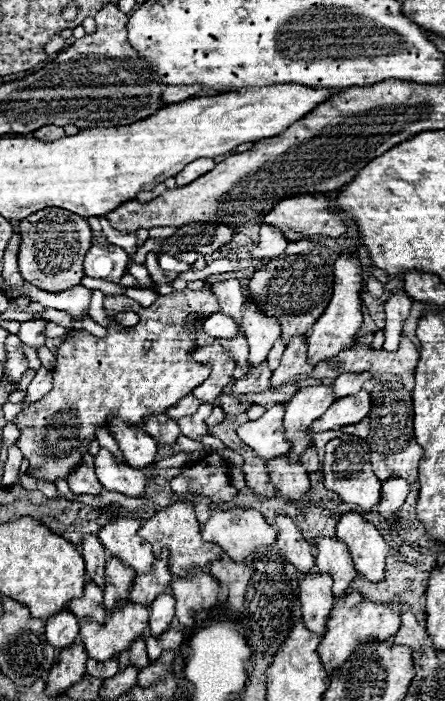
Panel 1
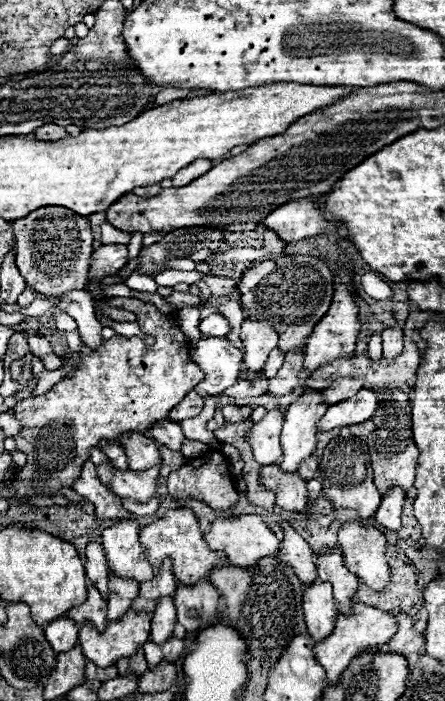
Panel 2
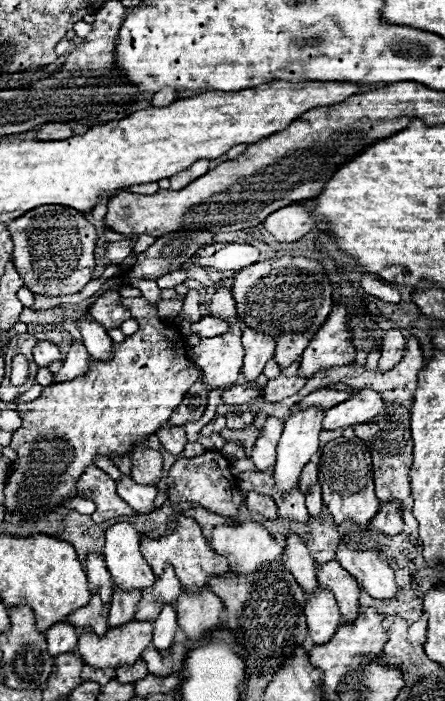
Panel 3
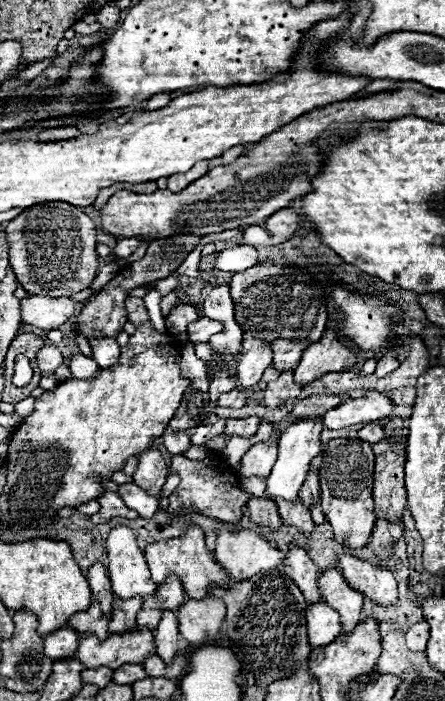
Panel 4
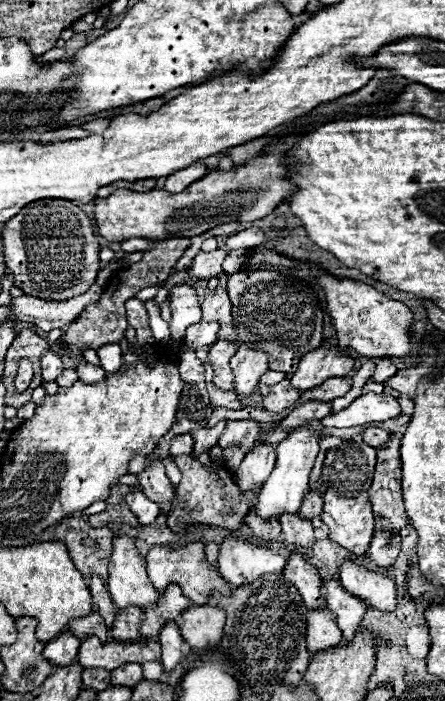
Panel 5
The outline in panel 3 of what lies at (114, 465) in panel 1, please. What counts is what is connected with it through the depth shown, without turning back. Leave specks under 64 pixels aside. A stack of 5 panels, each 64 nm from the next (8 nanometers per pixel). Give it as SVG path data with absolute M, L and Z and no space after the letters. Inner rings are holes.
M122 474L122 478L116 482L116 490L118 490L118 496L130 508L134 508L140 514L148 514L154 508L154 498L158 494L156 486L152 486L152 484L148 484L148 486L138 484L136 480L132 480L126 474Z

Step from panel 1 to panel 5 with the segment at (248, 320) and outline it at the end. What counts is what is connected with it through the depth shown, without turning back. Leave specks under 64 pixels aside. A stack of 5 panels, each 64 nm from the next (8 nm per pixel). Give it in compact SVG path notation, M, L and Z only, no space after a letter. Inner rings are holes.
M246 342L232 356L230 366L234 372L234 390L240 398L244 398L252 394L260 382L260 376L268 370L268 354Z

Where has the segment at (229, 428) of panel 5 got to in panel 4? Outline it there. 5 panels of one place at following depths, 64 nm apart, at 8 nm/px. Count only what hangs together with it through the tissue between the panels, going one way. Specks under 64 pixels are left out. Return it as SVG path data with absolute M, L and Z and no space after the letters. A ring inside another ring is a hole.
M255 416L245 419L227 419L223 434L226 438L232 438L232 436L252 438L258 430L259 422L260 419Z

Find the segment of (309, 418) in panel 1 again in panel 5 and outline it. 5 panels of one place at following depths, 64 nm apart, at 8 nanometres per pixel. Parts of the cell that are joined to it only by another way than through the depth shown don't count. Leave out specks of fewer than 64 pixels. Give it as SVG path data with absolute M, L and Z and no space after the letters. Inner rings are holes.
M298 426L294 430L288 430L286 438L278 444L278 460L274 464L274 470L270 478L262 484L264 490L258 494L258 504L254 506L258 510L258 516L262 518L272 518L280 516L282 512L298 512L304 494L308 492L308 482L310 482L310 470L314 466L316 454L318 454L318 442L320 442L320 432L314 426Z

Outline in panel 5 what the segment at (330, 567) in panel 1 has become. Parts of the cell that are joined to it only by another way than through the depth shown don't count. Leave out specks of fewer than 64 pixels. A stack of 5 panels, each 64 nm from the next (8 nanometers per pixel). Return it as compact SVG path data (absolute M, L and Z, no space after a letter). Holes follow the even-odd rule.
M336 578L322 580L320 592L326 598L326 608L336 614L336 624L340 626L342 636L346 640L352 640L362 624L366 604L358 600L358 596L346 592Z

